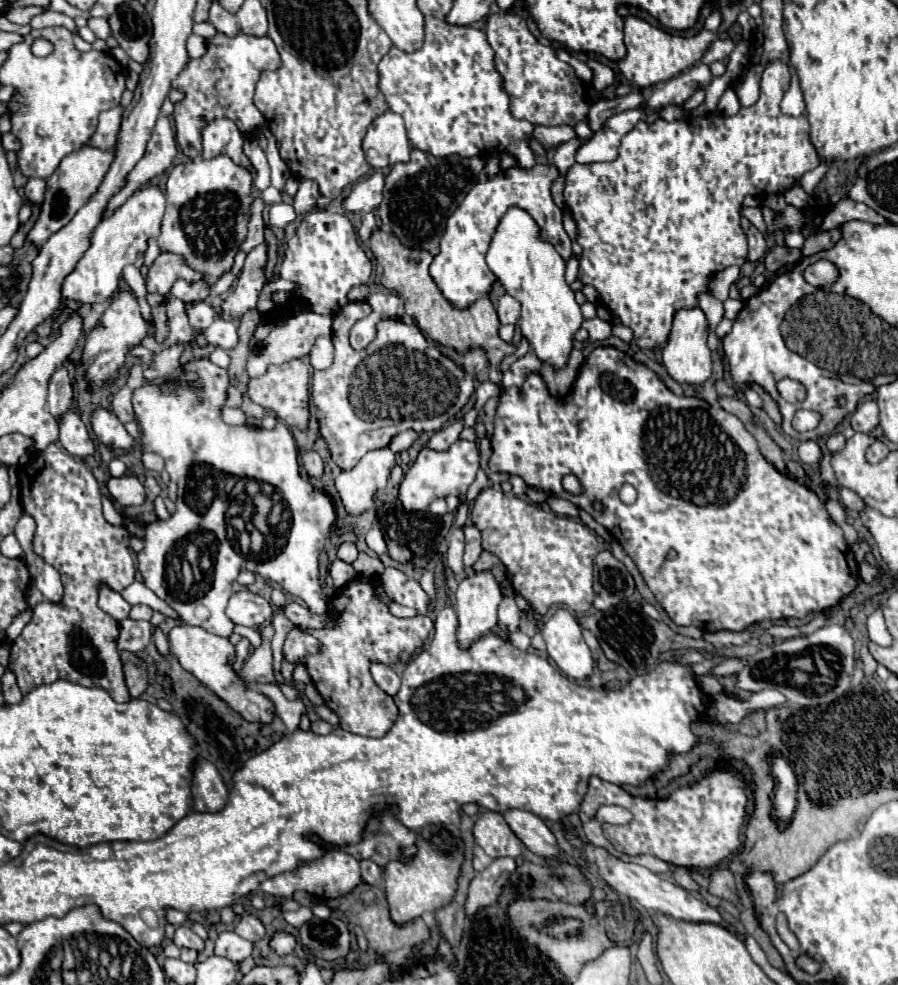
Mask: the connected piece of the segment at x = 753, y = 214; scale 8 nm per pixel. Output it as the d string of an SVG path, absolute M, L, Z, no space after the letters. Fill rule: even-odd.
M742 208L742 216L746 216L762 234L766 234L766 226L764 226L764 220L762 220L762 212L760 208Z

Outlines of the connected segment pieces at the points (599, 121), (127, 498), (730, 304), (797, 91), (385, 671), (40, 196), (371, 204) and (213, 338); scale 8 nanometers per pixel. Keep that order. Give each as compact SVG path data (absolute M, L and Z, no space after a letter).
M630 92L628 96L620 96L620 98L612 98L612 100L606 100L606 98L600 98L596 100L592 106L590 106L590 112L588 112L588 124L590 124L590 130L592 132L598 132L602 128L602 124L618 114L618 112L624 112L624 110L632 110L632 108L638 108L644 104L644 96L642 92Z
M110 476L106 486L112 500L120 506L132 506L144 502L144 486L136 476L120 476L120 478Z
M728 299L723 302L724 317L735 320L744 304L741 301Z
M791 77L789 89L781 101L780 108L784 114L795 117L802 115L805 111L805 102L798 77Z
M372 662L372 678L390 696L394 696L398 692L398 688L400 688L400 676L392 670L392 666Z
M29 178L24 187L27 201L31 204L40 205L44 201L46 181L40 178Z
M374 172L372 176L352 186L350 194L342 200L342 208L348 212L372 212L382 202L382 188L384 176L380 172Z
M216 320L210 328L200 330L200 334L204 334L206 342L210 346L220 346L224 350L230 350L236 346L238 336L236 336L236 324L232 322L224 322L224 320Z

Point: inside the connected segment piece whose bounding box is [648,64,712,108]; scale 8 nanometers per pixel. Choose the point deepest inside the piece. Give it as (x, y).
(675, 91)

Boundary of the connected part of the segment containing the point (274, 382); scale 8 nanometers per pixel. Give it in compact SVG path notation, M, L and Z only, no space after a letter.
M292 360L280 366L268 366L268 372L260 378L250 380L248 384L248 396L252 402L264 406L266 410L276 412L276 416L280 420L284 420L286 426L294 426L302 432L308 430L308 422L310 422L310 408L308 408L308 400L310 400L310 372L308 366L302 360Z

